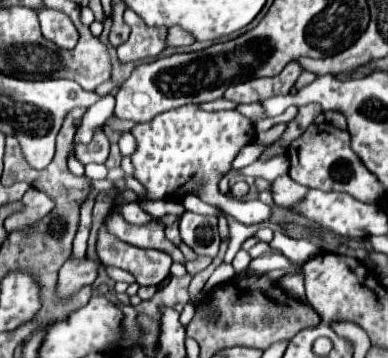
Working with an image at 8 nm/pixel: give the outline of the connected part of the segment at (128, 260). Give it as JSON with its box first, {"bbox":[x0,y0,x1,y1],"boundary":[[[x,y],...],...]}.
{"bbox":[97,228,173,286],"boundary":[[[101,228],[97,236],[97,256],[105,266],[117,266],[131,272],[139,286],[159,286],[169,276],[173,263],[165,252],[125,244],[105,228]]]}

